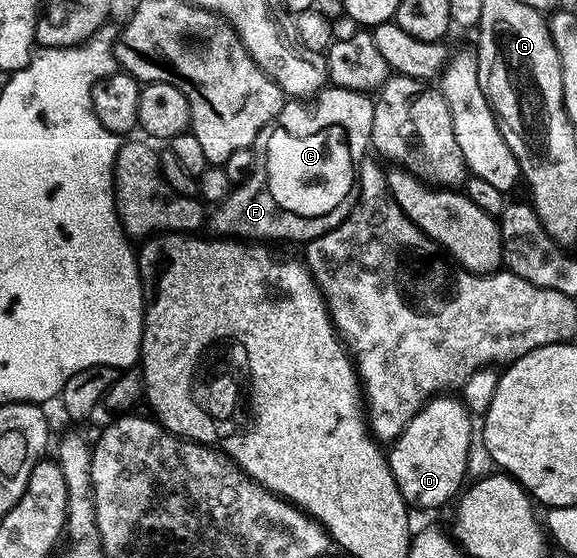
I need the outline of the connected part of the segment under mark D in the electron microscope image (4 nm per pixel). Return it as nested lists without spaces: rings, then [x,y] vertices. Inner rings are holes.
[[[434,396],[422,406],[421,411],[408,422],[403,428],[403,432],[398,438],[392,439],[388,447],[387,457],[391,476],[395,476],[395,484],[403,496],[406,506],[421,510],[433,510],[436,506],[445,506],[454,501],[460,495],[466,485],[467,477],[465,473],[469,470],[469,445],[475,442],[474,419],[471,411],[460,397],[453,396]]]

